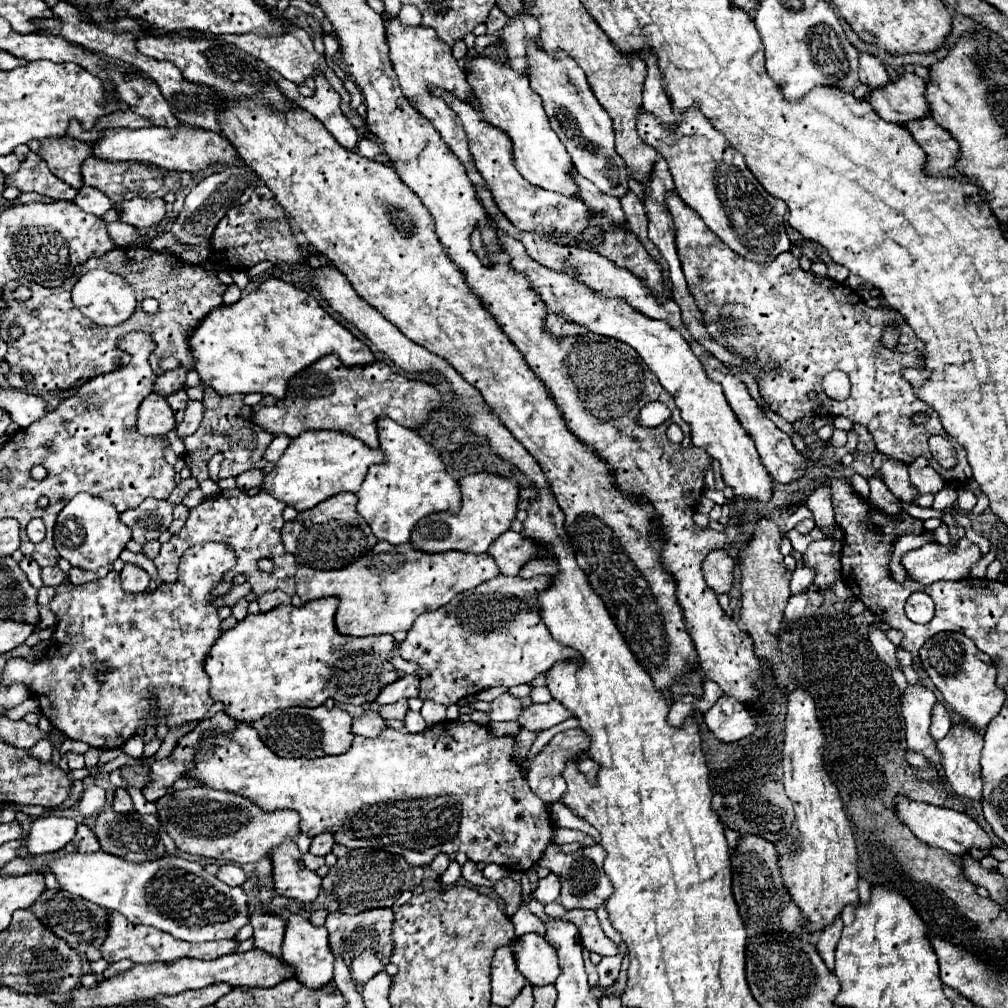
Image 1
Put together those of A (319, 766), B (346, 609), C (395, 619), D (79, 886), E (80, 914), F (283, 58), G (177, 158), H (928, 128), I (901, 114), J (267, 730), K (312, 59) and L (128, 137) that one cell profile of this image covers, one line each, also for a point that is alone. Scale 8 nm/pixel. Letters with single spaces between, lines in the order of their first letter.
A
B C
D
E
F K
G L
H
I
J

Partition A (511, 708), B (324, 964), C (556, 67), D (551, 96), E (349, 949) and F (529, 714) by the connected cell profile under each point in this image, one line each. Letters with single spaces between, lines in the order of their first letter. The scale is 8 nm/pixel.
A
B
C D
E
F

